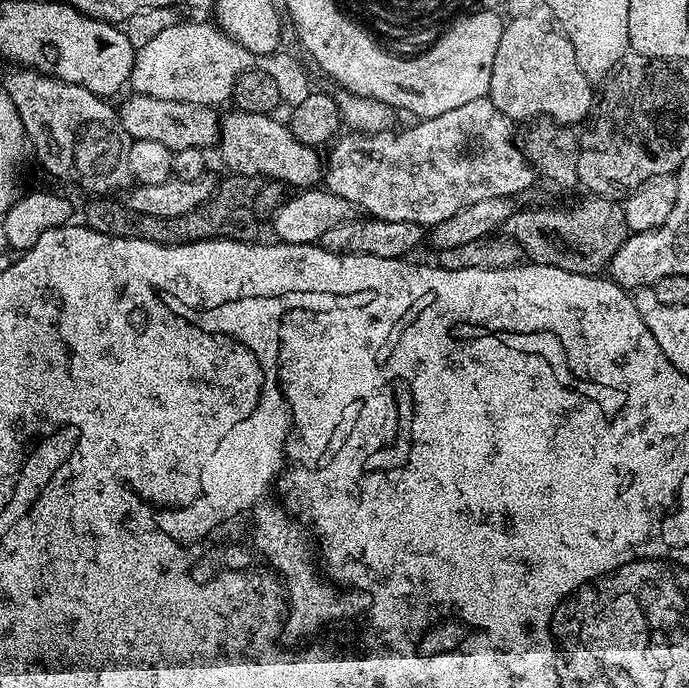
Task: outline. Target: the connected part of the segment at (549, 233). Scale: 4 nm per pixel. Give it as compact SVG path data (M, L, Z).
M589 195L587 199L581 204L574 205L573 208L528 208L525 212L514 210L504 223L503 235L521 244L524 247L525 257L531 263L554 266L558 270L570 270L583 276L601 275L611 265L614 254L618 254L622 242L628 239L630 233L626 226L623 203L594 195Z

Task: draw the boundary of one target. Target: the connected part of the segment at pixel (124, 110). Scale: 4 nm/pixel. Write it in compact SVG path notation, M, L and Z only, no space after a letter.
M129 95L124 105L119 105L120 124L124 133L132 140L162 142L171 152L190 150L191 148L211 149L217 143L220 134L221 117L216 117L217 109L206 104L191 104L166 98Z

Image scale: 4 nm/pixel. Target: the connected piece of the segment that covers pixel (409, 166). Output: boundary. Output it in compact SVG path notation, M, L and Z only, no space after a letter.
M487 96L466 102L466 106L458 106L458 110L446 110L446 114L430 116L413 124L416 124L413 128L404 128L400 133L389 130L341 135L331 145L332 153L326 156L323 187L377 220L405 220L431 226L446 222L446 218L458 214L458 210L466 210L466 206L474 206L474 202L482 202L482 198L516 198L519 192L537 183L536 171L528 163L525 149L516 145L517 125Z

